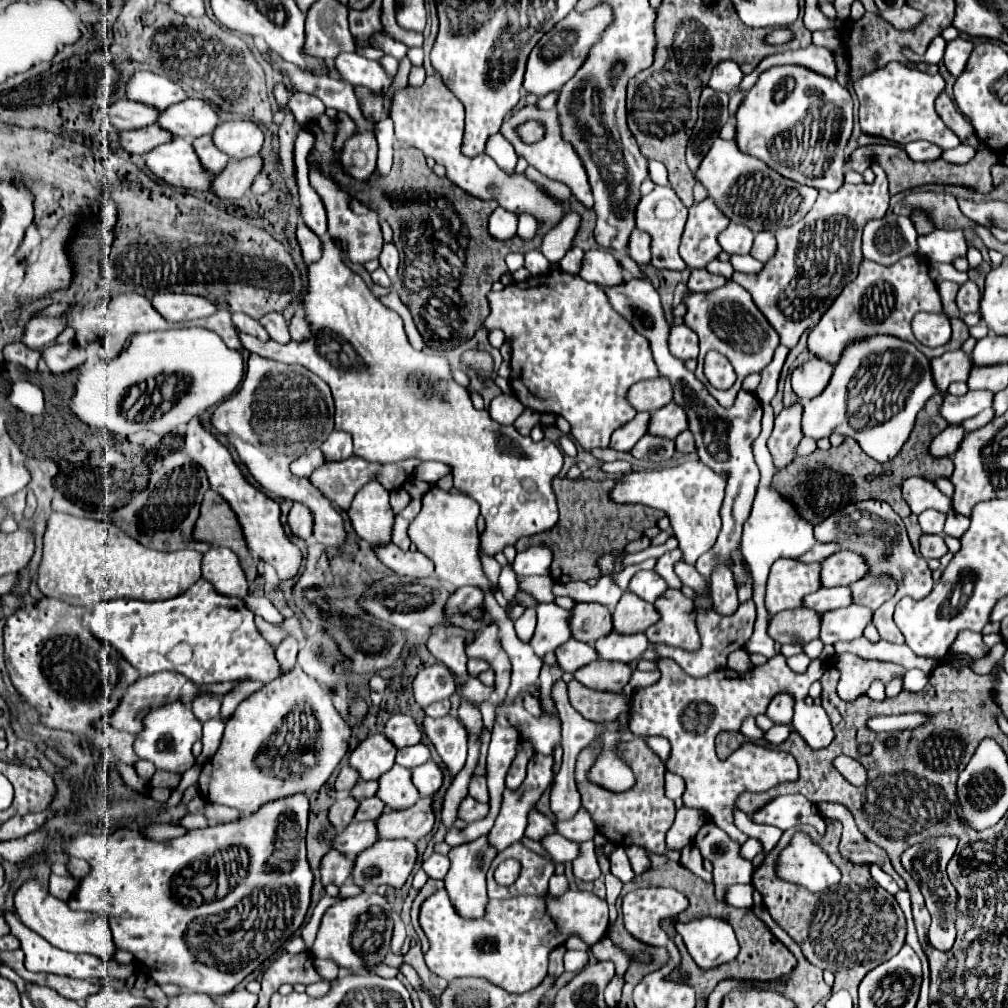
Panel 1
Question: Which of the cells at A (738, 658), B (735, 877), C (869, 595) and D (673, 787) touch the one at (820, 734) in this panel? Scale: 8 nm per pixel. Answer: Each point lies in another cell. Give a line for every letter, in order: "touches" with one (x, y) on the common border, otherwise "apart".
A: touches (738, 671)
B: touches (724, 831)
C: apart
D: touches (680, 777)

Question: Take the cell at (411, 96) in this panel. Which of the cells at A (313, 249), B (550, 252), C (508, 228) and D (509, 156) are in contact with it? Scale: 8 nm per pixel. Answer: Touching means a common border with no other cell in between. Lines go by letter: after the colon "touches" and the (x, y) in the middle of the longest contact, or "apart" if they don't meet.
A: apart
B: touches (554, 226)
C: touches (508, 210)
D: touches (497, 163)

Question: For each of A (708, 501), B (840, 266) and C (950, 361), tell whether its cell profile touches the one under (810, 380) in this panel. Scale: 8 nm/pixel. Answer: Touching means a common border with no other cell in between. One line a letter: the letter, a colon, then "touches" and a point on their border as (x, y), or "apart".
A: apart
B: apart
C: apart

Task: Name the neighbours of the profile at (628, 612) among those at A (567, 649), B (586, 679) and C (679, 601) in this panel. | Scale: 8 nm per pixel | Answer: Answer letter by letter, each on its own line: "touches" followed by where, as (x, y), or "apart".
A: apart
B: apart
C: touches (658, 617)

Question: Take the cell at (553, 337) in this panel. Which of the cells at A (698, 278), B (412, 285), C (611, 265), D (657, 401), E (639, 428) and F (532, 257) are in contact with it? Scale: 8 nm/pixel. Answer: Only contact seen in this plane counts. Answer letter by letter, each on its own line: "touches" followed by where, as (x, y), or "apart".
A: apart
B: touches (489, 308)
C: touches (589, 281)
D: touches (629, 389)
E: touches (620, 426)
F: touches (540, 274)

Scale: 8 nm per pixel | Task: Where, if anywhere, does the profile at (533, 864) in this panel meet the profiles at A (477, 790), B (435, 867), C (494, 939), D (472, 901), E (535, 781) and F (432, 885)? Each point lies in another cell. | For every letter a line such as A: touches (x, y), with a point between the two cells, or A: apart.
A: apart
B: apart
C: touches (518, 896)
D: touches (486, 886)
E: touches (509, 845)
F: apart

